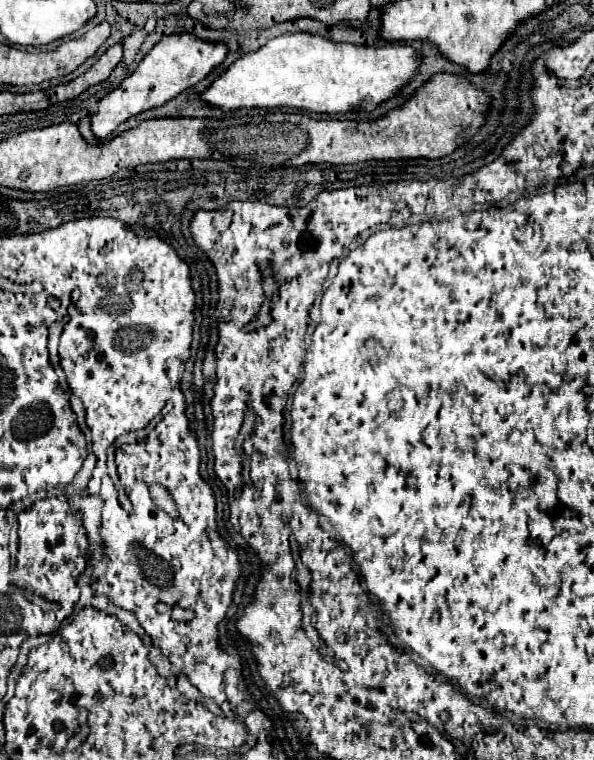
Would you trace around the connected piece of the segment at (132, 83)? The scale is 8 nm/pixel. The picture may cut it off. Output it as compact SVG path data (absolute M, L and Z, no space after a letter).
M191 33L173 35L169 39L159 41L139 63L139 67L123 81L117 91L111 91L99 101L99 111L91 117L91 131L97 139L109 137L117 125L127 121L133 115L139 115L147 109L159 107L165 101L179 95L183 89L195 85L205 79L213 67L217 67L227 55L227 47L223 43L205 43Z

